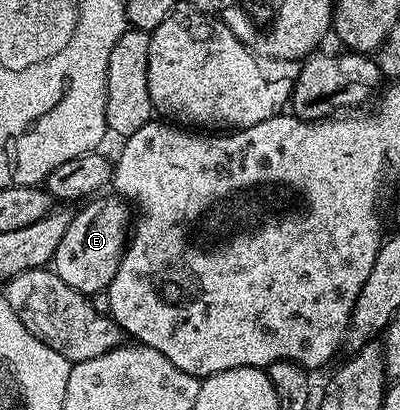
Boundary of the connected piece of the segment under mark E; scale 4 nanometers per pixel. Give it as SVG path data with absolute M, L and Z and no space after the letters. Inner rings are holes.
M92 199L84 203L80 212L76 211L69 222L69 230L65 230L65 238L61 238L61 246L57 246L53 271L65 282L65 286L73 286L73 290L90 298L95 292L104 291L113 282L113 274L117 274L117 266L123 257L123 249L127 247L129 229L133 224L133 216L127 213L128 205L122 199L99 200Z

